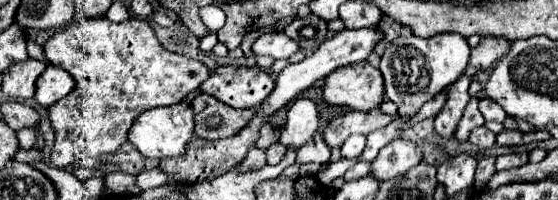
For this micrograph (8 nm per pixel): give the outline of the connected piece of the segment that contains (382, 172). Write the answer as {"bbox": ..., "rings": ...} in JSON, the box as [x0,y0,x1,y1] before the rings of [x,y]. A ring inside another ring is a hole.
{"bbox":[370,139,422,181],"rings":[[[394,139],[380,149],[378,157],[372,161],[370,173],[380,181],[388,181],[392,177],[404,175],[410,167],[418,165],[420,161],[422,151],[416,143],[408,139]]]}

